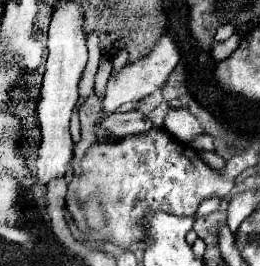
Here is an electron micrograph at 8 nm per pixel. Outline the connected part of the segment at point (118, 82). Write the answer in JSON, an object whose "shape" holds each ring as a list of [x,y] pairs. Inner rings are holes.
{"shape":[[[164,32],[156,44],[150,48],[148,54],[144,54],[142,58],[128,62],[124,68],[120,68],[120,72],[112,74],[106,86],[106,96],[104,96],[104,112],[112,114],[116,112],[118,106],[126,104],[126,102],[134,102],[134,100],[144,100],[146,96],[150,96],[152,92],[160,90],[164,86],[164,82],[168,80],[170,72],[176,68],[180,60],[180,50],[176,46],[176,40],[170,32]]]}

